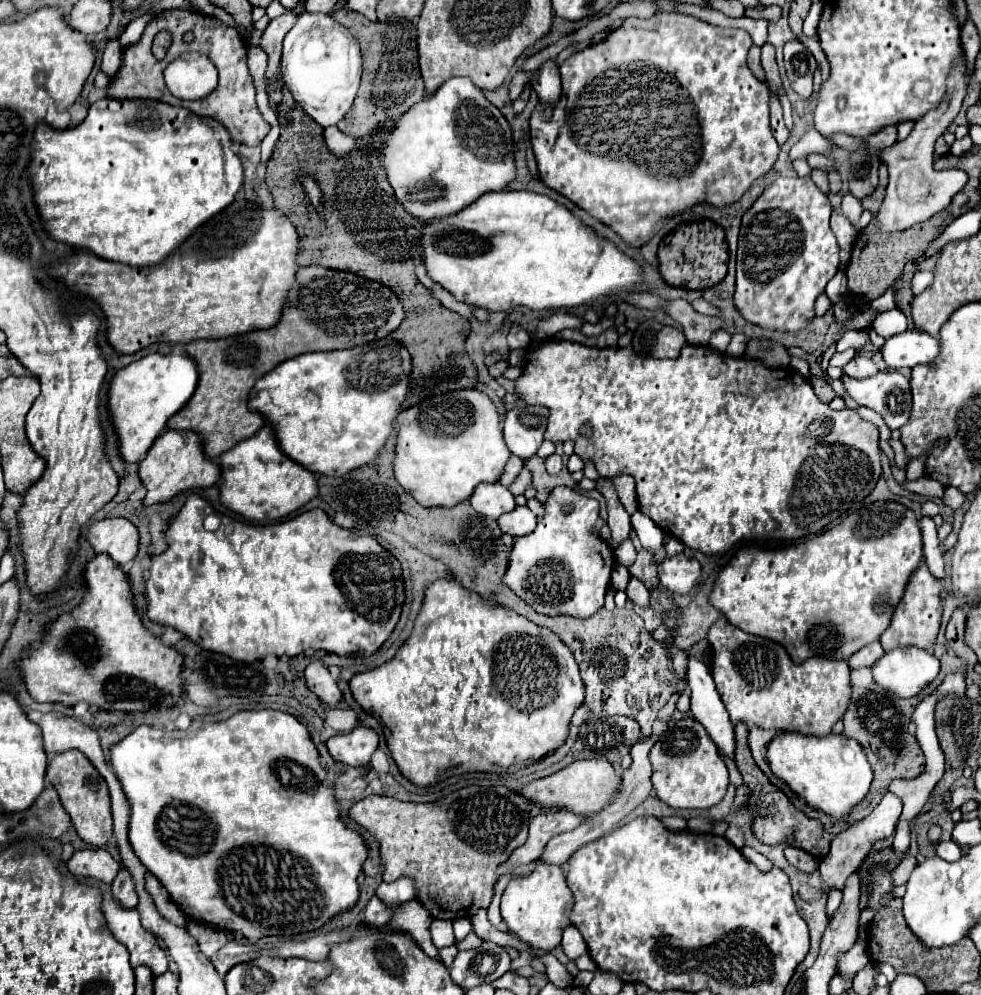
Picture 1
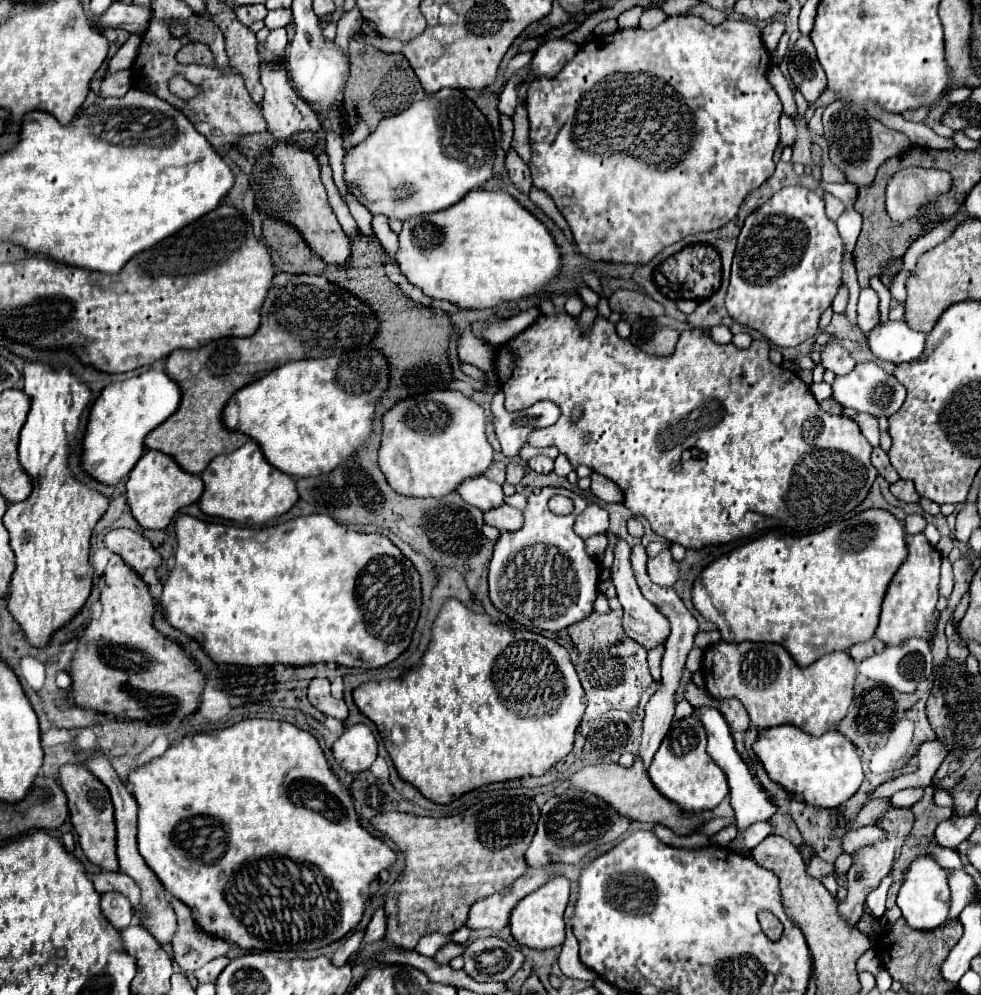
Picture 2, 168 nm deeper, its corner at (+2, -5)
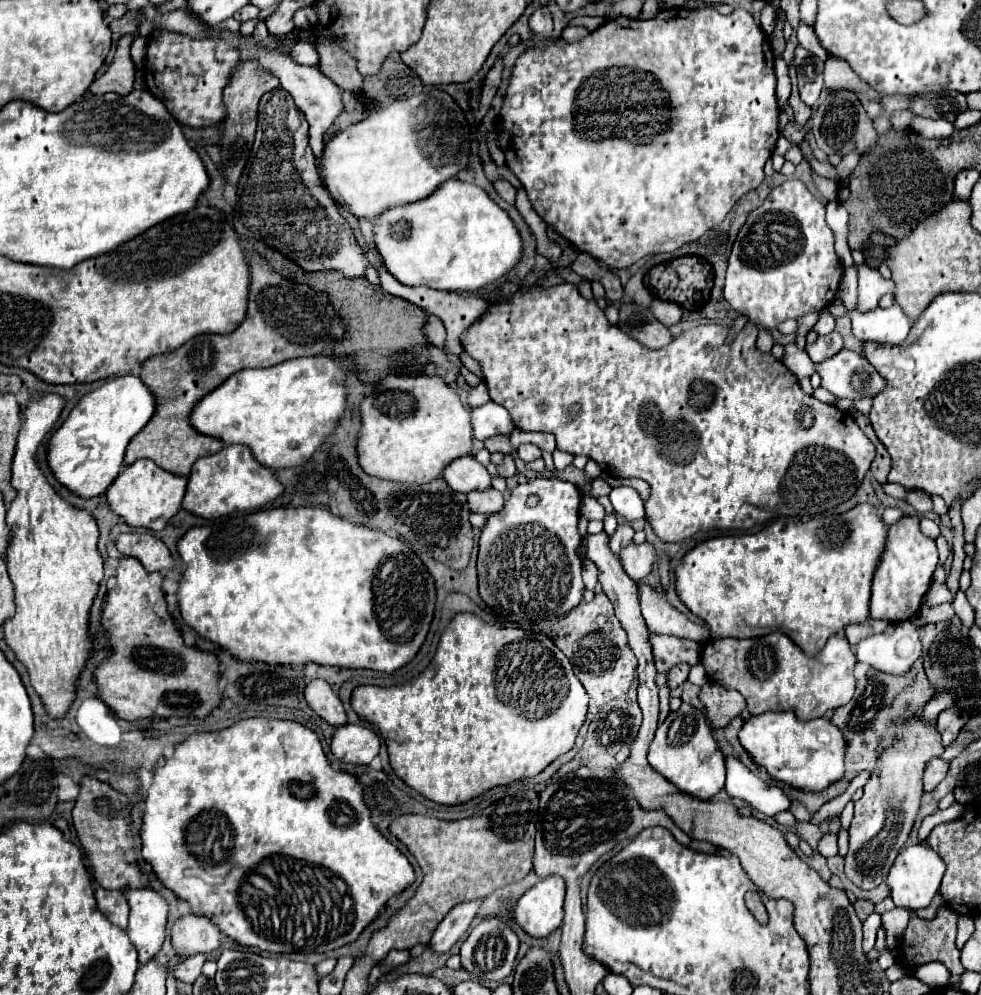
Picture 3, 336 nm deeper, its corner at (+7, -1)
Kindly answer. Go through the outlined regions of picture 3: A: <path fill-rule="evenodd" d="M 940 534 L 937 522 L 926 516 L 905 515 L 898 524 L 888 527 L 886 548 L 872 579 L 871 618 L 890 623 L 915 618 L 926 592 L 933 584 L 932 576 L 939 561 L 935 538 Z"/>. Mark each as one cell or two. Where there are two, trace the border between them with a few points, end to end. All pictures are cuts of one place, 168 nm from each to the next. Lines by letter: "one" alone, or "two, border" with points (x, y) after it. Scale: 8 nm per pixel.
A: two, border (919, 518), (918, 525), (920, 530), (934, 539)

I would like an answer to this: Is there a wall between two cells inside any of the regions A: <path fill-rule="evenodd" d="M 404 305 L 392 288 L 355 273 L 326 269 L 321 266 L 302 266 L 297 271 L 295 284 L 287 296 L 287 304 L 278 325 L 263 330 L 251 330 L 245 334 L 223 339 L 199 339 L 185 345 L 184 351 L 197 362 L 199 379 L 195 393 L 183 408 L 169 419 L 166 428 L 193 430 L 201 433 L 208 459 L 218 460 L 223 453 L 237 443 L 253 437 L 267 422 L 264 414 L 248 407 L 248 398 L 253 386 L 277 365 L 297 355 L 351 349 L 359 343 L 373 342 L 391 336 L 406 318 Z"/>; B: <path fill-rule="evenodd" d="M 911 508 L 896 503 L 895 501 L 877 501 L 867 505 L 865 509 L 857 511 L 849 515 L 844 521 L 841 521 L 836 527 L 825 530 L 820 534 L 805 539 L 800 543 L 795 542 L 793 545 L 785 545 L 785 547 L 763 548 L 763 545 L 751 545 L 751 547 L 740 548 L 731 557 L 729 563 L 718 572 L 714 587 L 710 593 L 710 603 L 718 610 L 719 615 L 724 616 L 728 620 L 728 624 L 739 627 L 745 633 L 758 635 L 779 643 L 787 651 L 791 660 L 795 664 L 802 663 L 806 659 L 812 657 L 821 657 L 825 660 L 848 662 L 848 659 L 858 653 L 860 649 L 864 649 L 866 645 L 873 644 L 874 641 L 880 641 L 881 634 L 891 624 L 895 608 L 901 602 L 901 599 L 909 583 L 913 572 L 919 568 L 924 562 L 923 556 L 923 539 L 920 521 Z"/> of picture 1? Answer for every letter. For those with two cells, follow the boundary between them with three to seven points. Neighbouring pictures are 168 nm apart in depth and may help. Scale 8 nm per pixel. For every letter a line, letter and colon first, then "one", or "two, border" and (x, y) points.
A: one
B: one

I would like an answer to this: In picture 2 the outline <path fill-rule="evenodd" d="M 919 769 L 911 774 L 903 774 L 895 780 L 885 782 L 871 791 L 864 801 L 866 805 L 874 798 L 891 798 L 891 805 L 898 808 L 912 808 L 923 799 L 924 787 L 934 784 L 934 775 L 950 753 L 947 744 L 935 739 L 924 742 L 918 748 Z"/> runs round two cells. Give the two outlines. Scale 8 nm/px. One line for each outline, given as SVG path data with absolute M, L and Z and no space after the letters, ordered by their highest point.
M935 739L932 742L924 742L918 748L917 763L919 769L911 774L903 774L895 780L885 782L871 791L864 801L866 805L874 798L893 797L895 792L906 788L927 787L934 784L934 775L950 753L947 744Z
M924 787L906 788L895 792L890 801L892 806L898 806L898 808L912 808L923 799L923 795Z

